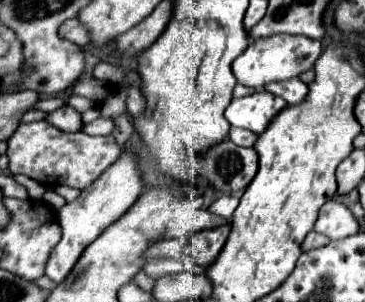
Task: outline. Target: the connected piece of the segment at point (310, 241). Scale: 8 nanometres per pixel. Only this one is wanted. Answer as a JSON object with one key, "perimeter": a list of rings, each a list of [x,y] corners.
{"perimeter":[[[312,231],[312,233],[304,239],[304,243],[302,243],[302,251],[306,253],[306,251],[310,251],[310,249],[318,249],[318,247],[324,247],[324,245],[328,245],[328,243],[330,243],[328,237],[318,235],[316,231]]]}

